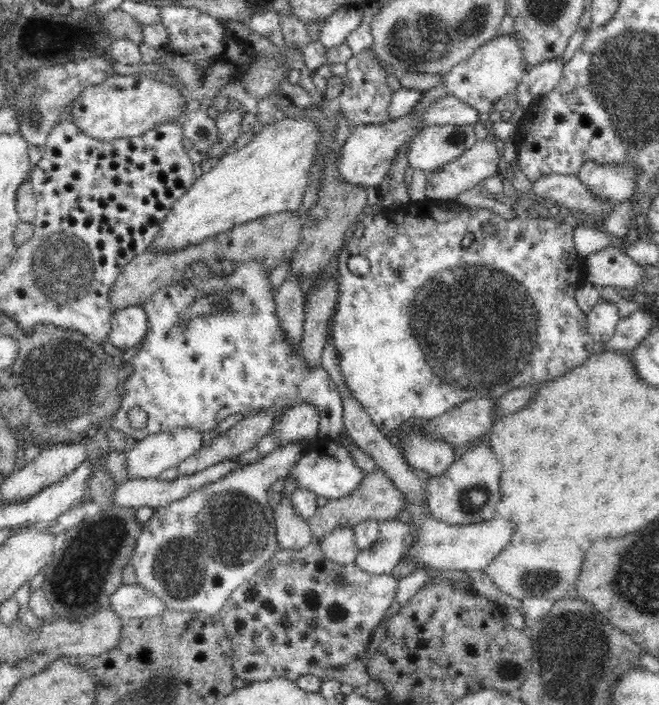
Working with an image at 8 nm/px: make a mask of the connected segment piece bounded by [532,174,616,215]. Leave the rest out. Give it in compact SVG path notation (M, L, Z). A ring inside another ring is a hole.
M548 175L533 183L532 189L536 198L548 198L565 211L571 209L582 211L586 215L601 215L616 208L614 203L594 196L585 188L578 175Z

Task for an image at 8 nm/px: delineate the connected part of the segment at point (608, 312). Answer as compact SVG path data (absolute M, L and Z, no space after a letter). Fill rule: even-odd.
M600 298L587 314L587 329L600 347L612 338L621 319L616 304Z

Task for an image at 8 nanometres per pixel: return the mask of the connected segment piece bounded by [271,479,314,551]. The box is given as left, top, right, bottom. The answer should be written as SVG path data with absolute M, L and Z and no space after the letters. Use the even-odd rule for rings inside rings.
M278 480L274 486L281 494L278 506L273 509L275 516L275 533L281 550L303 550L313 542L313 532L309 524L296 512L292 506L291 498L282 493L284 480Z

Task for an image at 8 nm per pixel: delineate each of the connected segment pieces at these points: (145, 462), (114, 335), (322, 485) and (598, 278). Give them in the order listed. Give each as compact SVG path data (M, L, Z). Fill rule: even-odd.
M180 429L152 434L140 439L133 450L126 452L125 463L128 480L159 479L166 470L178 467L186 458L190 458L203 447L203 434L196 429Z
M132 304L113 313L109 342L118 350L134 348L146 333L147 314L143 304Z
M319 440L312 443L289 471L297 488L305 488L316 496L324 496L329 500L344 498L359 487L365 474L356 467L352 455L336 440Z
M618 243L597 250L585 257L586 282L596 288L612 286L623 293L636 294L636 287L643 281L643 268L630 258Z

